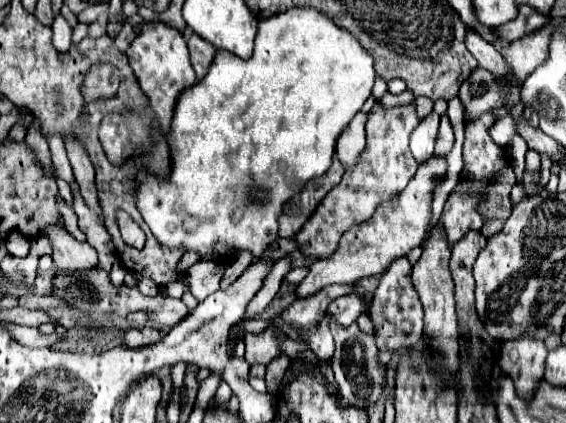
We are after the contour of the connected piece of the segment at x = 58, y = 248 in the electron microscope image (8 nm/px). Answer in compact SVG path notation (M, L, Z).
M59 222L55 226L49 224L47 228L49 230L45 230L45 236L51 242L51 250L53 250L51 256L55 268L63 272L75 272L75 270L87 270L97 266L97 252L91 244L79 242Z

